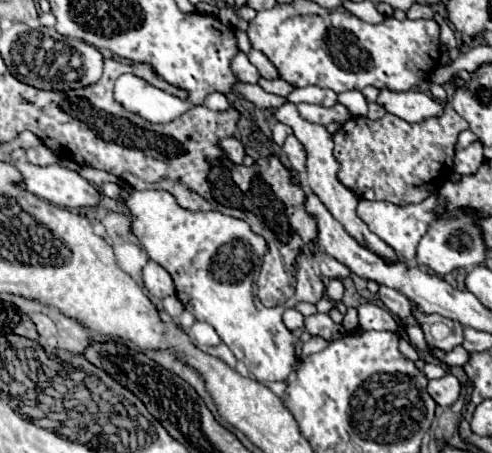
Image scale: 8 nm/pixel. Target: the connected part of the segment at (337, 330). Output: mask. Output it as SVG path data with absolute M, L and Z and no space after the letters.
M313 314L313 316L307 316L305 318L305 330L309 334L317 334L325 340L337 340L337 338L343 338L347 332L341 324L335 324L329 316L325 314Z

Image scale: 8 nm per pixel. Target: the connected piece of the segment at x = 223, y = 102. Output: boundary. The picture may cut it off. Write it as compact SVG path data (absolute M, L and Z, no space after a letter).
M209 94L209 96L205 98L205 106L207 106L209 110L227 110L231 104L229 104L229 100L225 98L225 94Z

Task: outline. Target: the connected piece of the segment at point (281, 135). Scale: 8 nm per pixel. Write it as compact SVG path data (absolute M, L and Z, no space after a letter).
M277 122L277 124L273 126L273 140L275 140L277 146L283 146L285 138L287 138L289 134L291 134L291 128L289 128L289 126L285 126L285 124L281 124L281 122Z

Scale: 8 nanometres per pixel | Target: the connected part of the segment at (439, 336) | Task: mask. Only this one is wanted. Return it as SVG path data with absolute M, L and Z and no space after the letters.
M413 304L413 318L421 326L429 346L439 348L443 352L451 352L455 346L463 344L463 326L459 322L453 322L437 314L425 314L415 304Z

